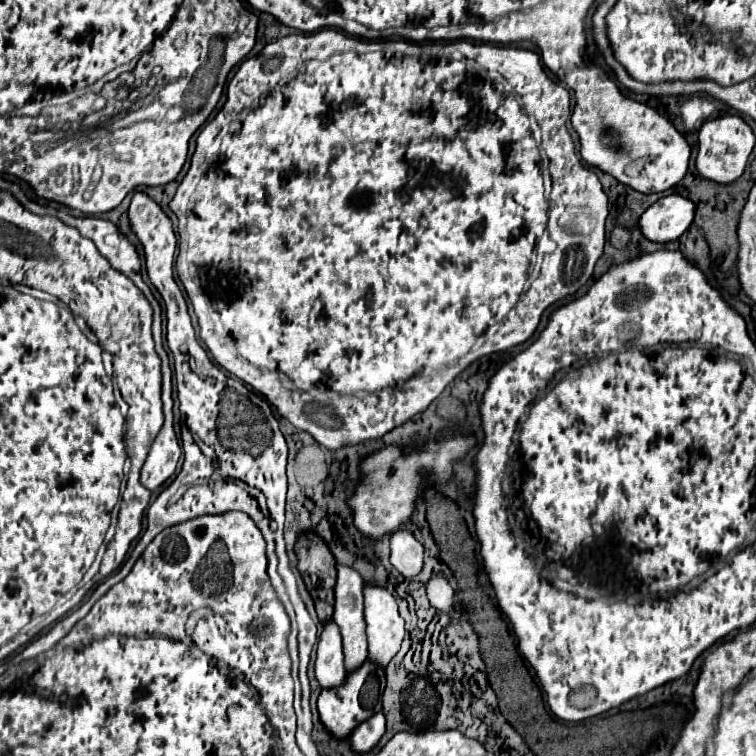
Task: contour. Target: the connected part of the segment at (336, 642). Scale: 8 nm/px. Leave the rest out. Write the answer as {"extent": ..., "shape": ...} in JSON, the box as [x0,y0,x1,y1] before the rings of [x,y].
{"extent":[316,619,346,687],"shape":[[[332,619],[322,621],[322,627],[324,631],[316,651],[316,679],[322,687],[338,687],[346,677],[340,629],[332,623]]]}

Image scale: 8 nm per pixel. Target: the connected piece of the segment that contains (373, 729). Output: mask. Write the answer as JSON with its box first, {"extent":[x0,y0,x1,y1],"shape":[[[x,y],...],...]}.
{"extent":[352,711,386,753],"shape":[[[382,711],[374,713],[370,719],[366,719],[366,723],[360,723],[352,731],[354,751],[358,751],[358,753],[370,751],[378,743],[378,739],[384,735],[384,725],[386,725],[386,719],[384,719]]]}

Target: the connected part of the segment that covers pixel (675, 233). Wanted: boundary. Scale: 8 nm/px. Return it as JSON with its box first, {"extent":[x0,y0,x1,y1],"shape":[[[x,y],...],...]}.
{"extent":[640,195,696,243],"shape":[[[666,195],[650,205],[640,217],[640,229],[650,241],[668,243],[678,239],[694,221],[696,205],[682,195]]]}

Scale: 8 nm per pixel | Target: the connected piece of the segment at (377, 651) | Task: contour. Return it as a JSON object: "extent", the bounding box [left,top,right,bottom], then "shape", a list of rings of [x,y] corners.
{"extent":[364,585,406,667],"shape":[[[366,585],[364,617],[368,625],[368,657],[386,667],[388,661],[398,653],[406,635],[404,619],[398,615],[398,603],[394,595],[382,585]]]}

